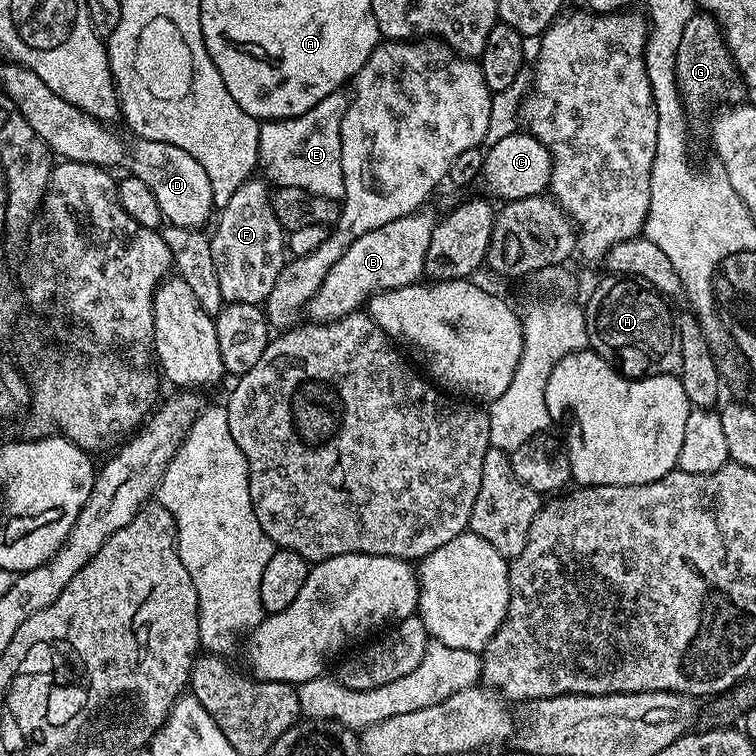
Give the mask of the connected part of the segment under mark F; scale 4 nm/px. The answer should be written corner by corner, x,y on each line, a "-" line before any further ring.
249,178
242,186
238,186
238,190
234,190
230,202
226,202
215,217
216,229
210,232
214,270
218,270
218,287
222,289
224,301
230,304
263,305
270,290
274,290
274,282
278,282
278,274
286,263
286,233
274,214
272,192
263,179
256,179

